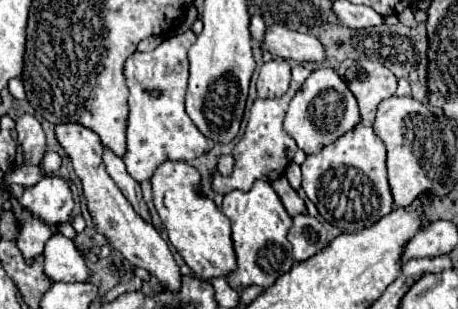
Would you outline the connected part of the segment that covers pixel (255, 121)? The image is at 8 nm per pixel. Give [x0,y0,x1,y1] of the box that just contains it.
[212,65,310,193]

